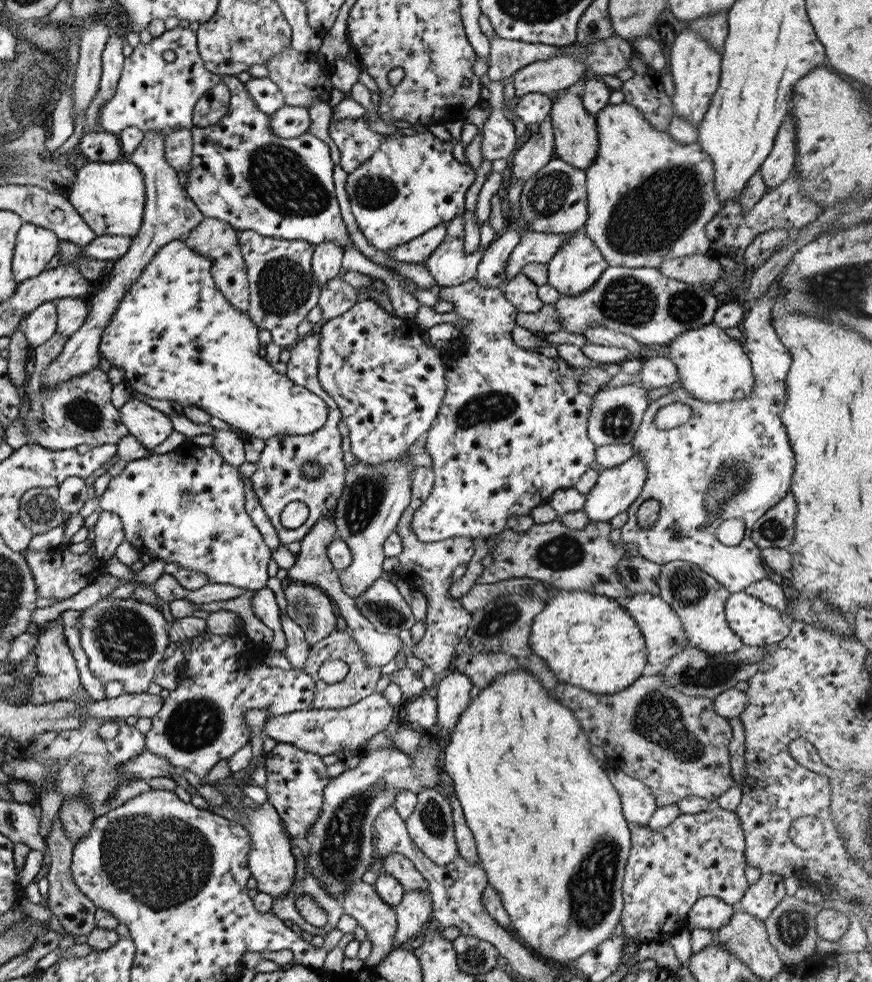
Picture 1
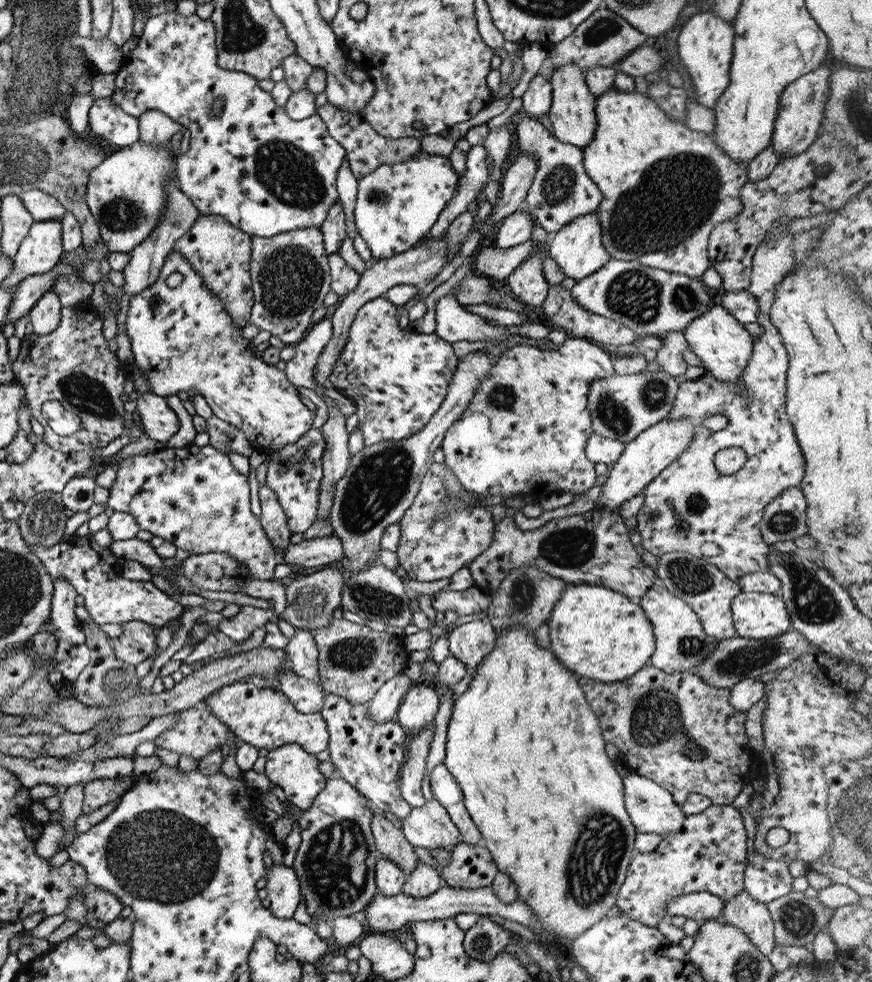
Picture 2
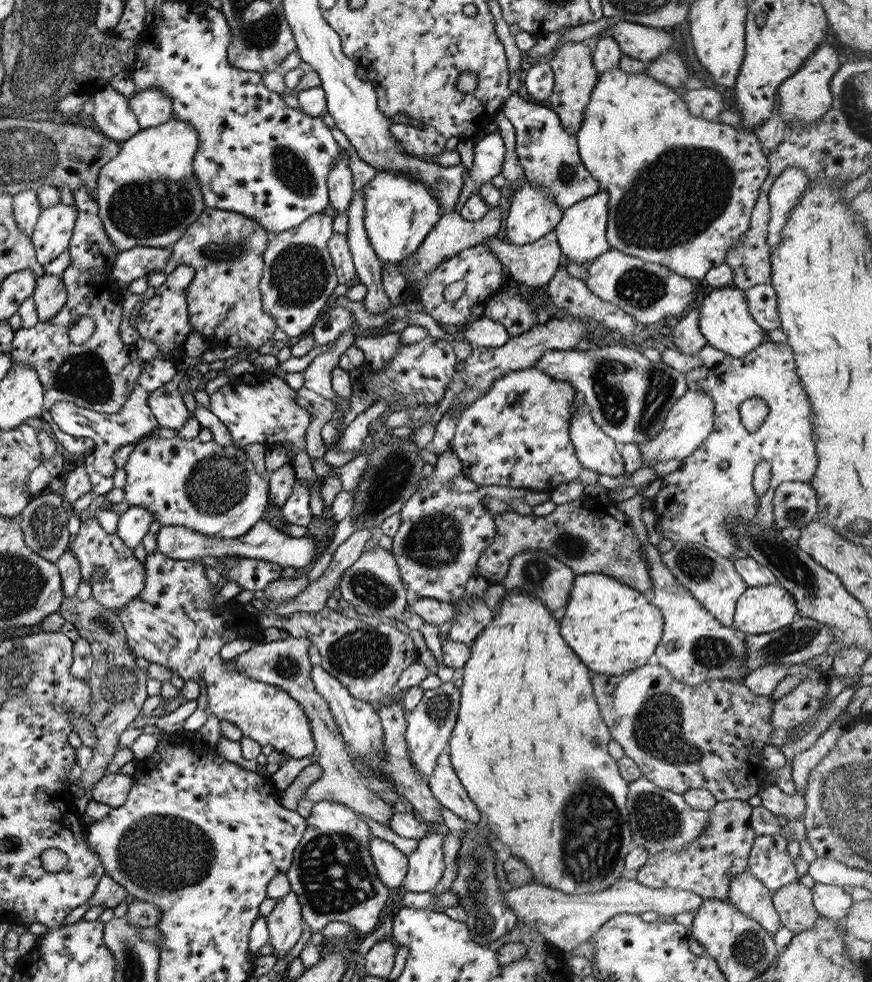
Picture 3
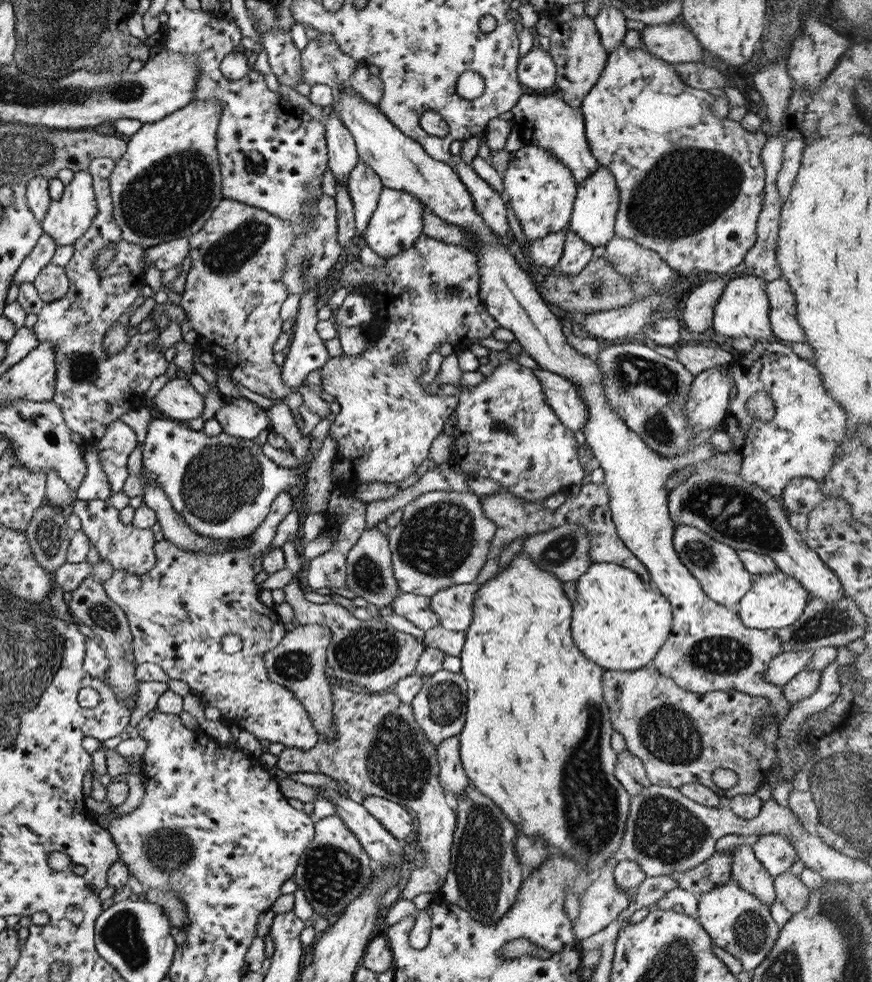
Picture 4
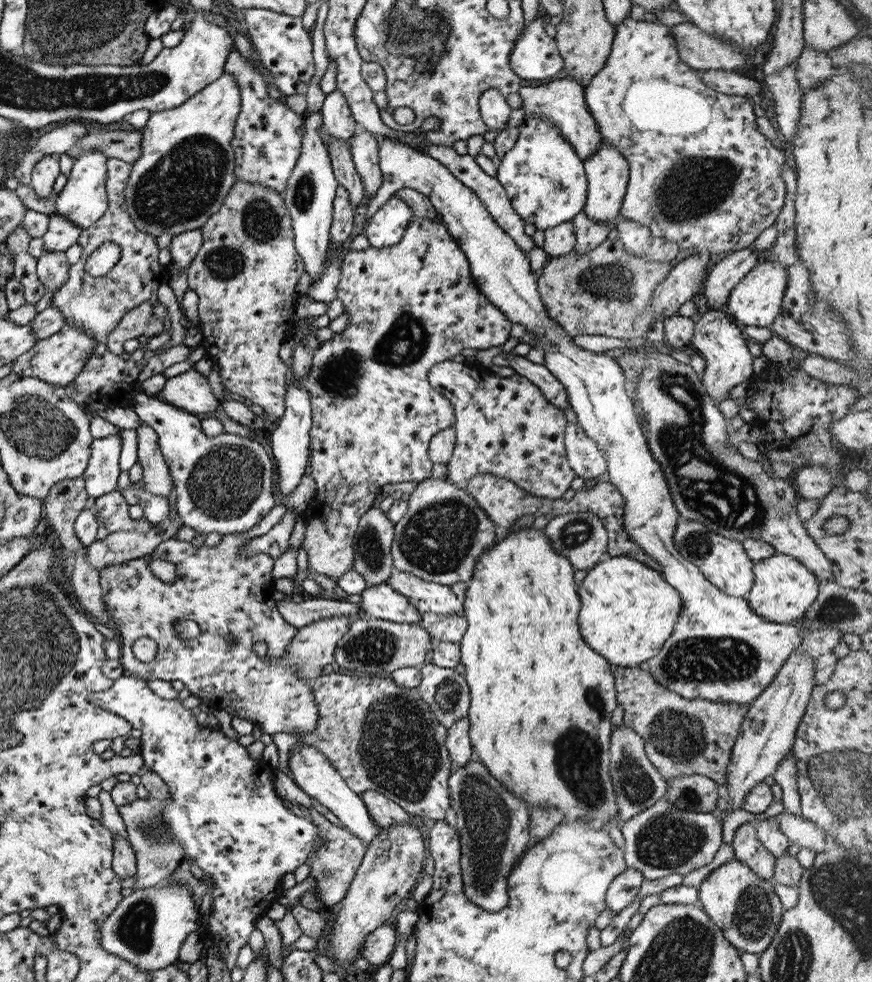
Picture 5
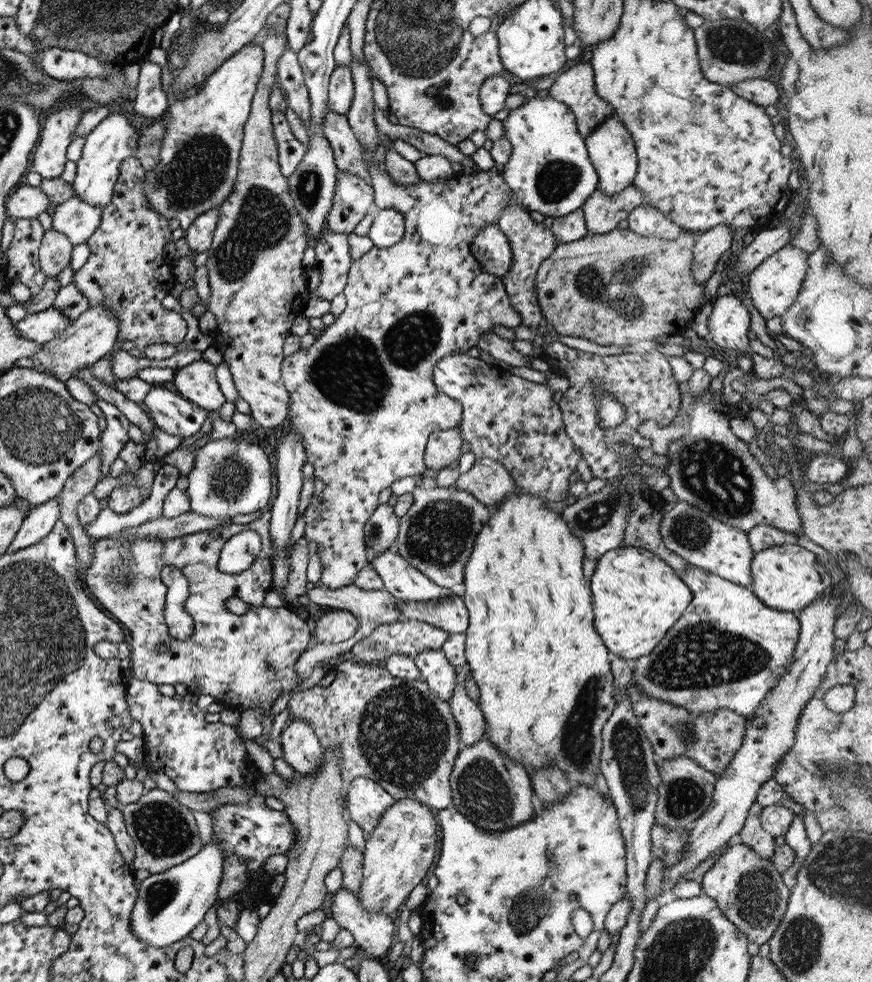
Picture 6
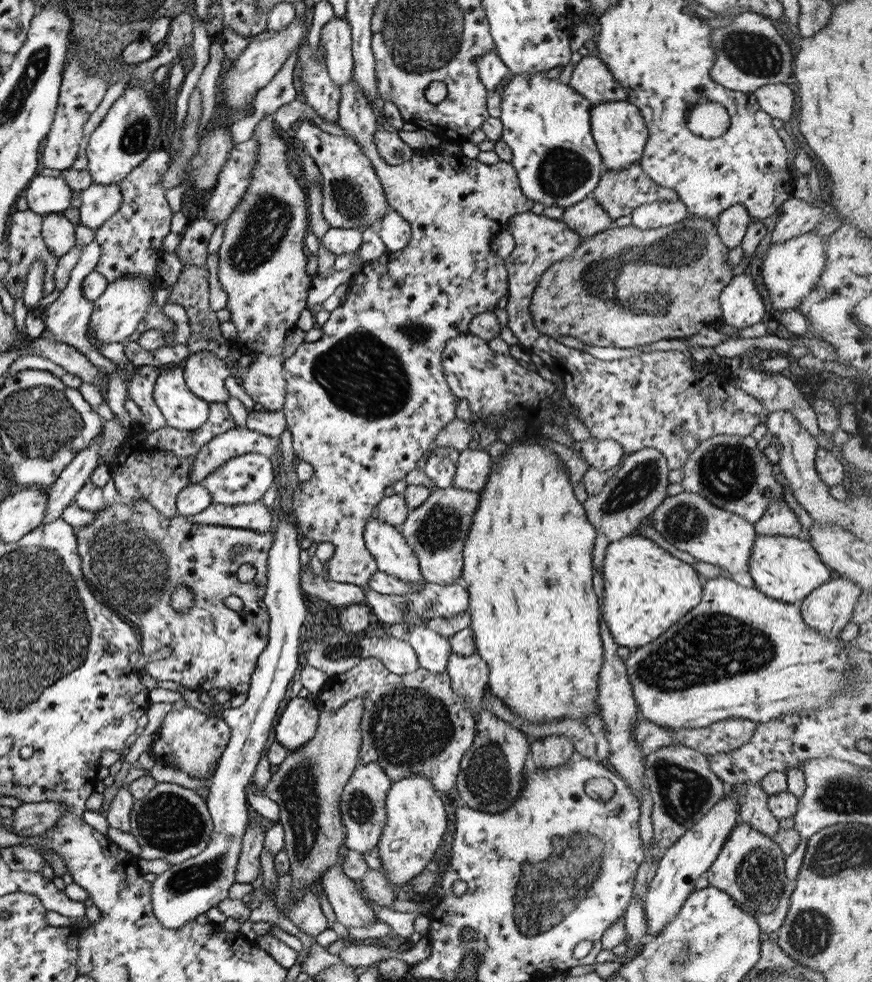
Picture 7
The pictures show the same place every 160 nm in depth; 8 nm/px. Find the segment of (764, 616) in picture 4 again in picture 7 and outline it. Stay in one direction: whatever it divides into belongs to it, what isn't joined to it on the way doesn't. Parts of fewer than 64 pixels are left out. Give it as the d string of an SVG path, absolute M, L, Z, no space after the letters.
M755 535L746 565L754 588L787 604L799 604L808 592L831 579L831 569L821 562L810 541L800 536Z

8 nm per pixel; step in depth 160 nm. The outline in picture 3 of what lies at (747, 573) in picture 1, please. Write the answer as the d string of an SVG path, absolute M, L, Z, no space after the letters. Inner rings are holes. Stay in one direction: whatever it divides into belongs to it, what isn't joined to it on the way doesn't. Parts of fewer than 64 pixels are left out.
M797 166L783 170L781 176L771 184L768 192L769 221L766 238L770 254L780 241L780 231L789 218L789 212L795 208L794 204L803 196L807 185L808 179ZM768 339L756 346L741 359L725 356L719 363L710 368L705 379L689 383L687 389L701 389L712 398L713 424L711 433L695 449L685 461L674 471L658 479L650 492L651 511L655 516L655 524L659 522L656 533L673 542L697 543L714 550L718 555L733 562L735 559L747 557L736 543L734 526L741 521L753 523L761 530L773 526L772 498L774 490L781 483L797 481L809 482L816 469L816 446L811 436L812 410L808 396L801 388L794 363L791 347L785 343L777 343ZM749 397L762 398L767 403L768 413L759 429L748 431L741 424L738 415L738 404ZM727 462L727 468L721 469L720 463ZM767 462L770 468L768 488L762 496L757 496L751 487L751 474L757 464Z

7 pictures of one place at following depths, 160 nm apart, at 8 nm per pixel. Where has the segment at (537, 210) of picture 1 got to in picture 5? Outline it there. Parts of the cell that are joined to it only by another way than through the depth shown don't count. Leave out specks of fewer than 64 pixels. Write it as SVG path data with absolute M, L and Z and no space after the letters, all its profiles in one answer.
M566 76L536 87L519 87L518 94L522 100L523 118L549 119L558 128L560 137L573 148L575 156L581 162L585 162L587 158L591 158L595 154L595 150L600 146L601 138L595 119L592 118L586 107L583 85Z

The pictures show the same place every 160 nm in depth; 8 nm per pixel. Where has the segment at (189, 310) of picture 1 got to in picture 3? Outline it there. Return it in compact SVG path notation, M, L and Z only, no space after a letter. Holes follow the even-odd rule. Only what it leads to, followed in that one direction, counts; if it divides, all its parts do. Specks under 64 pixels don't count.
M179 265L165 275L165 281L159 287L155 287L153 296L139 309L135 330L139 334L139 340L152 341L163 352L172 355L172 359L178 356L178 352L184 343L185 337L191 332L192 326L188 323L187 286L191 284L194 270L187 265ZM262 371L257 375L256 385L241 384L232 379L208 397L211 412L225 426L232 444L240 449L255 442L266 447L286 446L288 455L293 458L305 443L305 432L311 424L310 414L295 403L295 390L272 373Z

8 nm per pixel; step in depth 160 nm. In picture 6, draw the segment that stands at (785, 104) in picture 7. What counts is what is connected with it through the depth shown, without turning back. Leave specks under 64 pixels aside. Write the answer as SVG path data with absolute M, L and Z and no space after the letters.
M752 78L728 86L737 96L751 101L757 106L766 107L783 101L781 92L775 83L766 79Z

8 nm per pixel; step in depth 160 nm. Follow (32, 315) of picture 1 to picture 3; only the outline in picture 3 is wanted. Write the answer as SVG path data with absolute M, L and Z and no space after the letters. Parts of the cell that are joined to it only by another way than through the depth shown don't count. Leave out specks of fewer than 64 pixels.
M43 273L34 281L32 300L39 321L49 320L66 302L60 275Z

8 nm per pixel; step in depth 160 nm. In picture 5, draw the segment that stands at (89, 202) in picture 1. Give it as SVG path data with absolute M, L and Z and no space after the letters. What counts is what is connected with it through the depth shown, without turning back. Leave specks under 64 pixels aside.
M222 72L213 82L207 84L205 88L199 90L198 93L195 93L178 107L150 114L145 126L139 130L142 134L141 155L135 160L135 163L131 163L131 171L129 171L127 183L123 186L124 211L127 212L127 216L131 218L131 224L135 226L135 230L139 230L139 232L143 232L143 234L146 235L155 235L156 237L163 233L175 236L181 234L181 232L187 232L187 230L197 230L197 228L203 227L203 224L209 219L209 216L217 212L227 192L235 182L233 176L233 152L229 143L231 143L235 119L239 111L240 94L237 81L234 79L233 75Z

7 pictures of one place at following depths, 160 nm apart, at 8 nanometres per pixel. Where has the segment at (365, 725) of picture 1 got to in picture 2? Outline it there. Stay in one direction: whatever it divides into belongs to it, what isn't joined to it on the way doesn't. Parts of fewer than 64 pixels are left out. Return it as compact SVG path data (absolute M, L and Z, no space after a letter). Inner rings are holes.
M403 673L384 682L371 701L367 702L370 719L378 723L395 720L397 708L411 688L412 682ZM233 683L211 692L205 705L221 724L224 724L236 737L237 742L247 743L255 748L273 750L285 744L297 744L307 754L317 754L325 750L328 733L320 713L303 714L297 712L285 701L277 687L272 685L257 688L252 683Z

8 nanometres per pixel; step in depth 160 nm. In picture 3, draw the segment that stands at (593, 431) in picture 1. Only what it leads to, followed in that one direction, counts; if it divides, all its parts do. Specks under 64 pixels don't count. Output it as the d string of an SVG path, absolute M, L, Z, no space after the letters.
M623 344L585 351L575 348L569 351L544 350L534 367L542 369L547 376L570 382L574 390L584 396L595 426L619 446L653 440L663 427L671 405L689 386L684 373L663 364L663 361L650 362L640 352Z

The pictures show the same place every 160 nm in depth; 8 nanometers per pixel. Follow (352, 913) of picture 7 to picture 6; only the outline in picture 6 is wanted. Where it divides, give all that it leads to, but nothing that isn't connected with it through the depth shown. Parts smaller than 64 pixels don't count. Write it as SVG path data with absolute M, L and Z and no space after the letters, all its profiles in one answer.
M339 887L331 898L331 916L354 938L354 946L367 958L377 959L389 950L396 936L392 916L365 912L356 893Z

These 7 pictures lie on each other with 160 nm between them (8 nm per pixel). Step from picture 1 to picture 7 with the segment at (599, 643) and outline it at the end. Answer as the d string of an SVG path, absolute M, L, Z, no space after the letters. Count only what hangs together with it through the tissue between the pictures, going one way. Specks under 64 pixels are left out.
M635 532L607 545L600 573L603 583L601 617L611 634L611 640L630 650L650 644L701 600L703 580L696 575L694 568Z

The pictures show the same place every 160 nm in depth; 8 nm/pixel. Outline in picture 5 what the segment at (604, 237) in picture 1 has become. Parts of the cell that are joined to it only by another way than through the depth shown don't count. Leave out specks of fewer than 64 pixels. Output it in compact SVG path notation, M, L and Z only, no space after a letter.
M626 16L625 19L614 28L614 37L610 46L610 53L605 59L604 65L593 75L593 78L584 87L584 101L590 115L595 119L601 141L603 144L609 144L623 156L627 162L628 180L625 195L620 206L618 216L623 220L631 220L635 224L641 224L643 228L651 231L655 238L663 237L668 241L675 243L678 248L677 258L688 257L690 254L705 251L711 256L725 256L730 252L740 251L749 247L757 235L773 225L775 218L785 198L785 186L781 180L781 169L785 165L785 153L781 149L775 148L767 138L759 133L755 125L755 115L751 101L746 97L735 95L721 95L709 88L695 69L687 66L676 51L676 42L672 38L670 28L659 23L652 17L646 17L643 20L633 20Z

